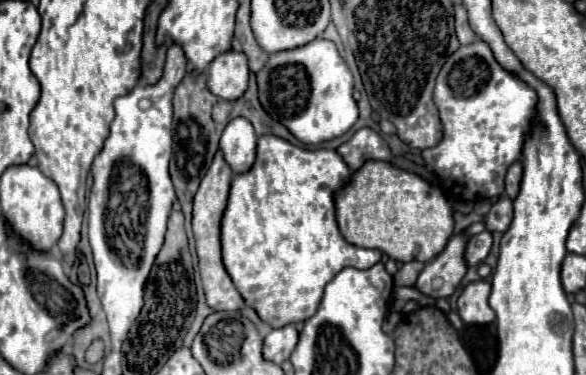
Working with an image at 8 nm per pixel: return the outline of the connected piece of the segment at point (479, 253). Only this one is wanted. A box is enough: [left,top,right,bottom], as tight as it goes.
[463,229,493,267]

